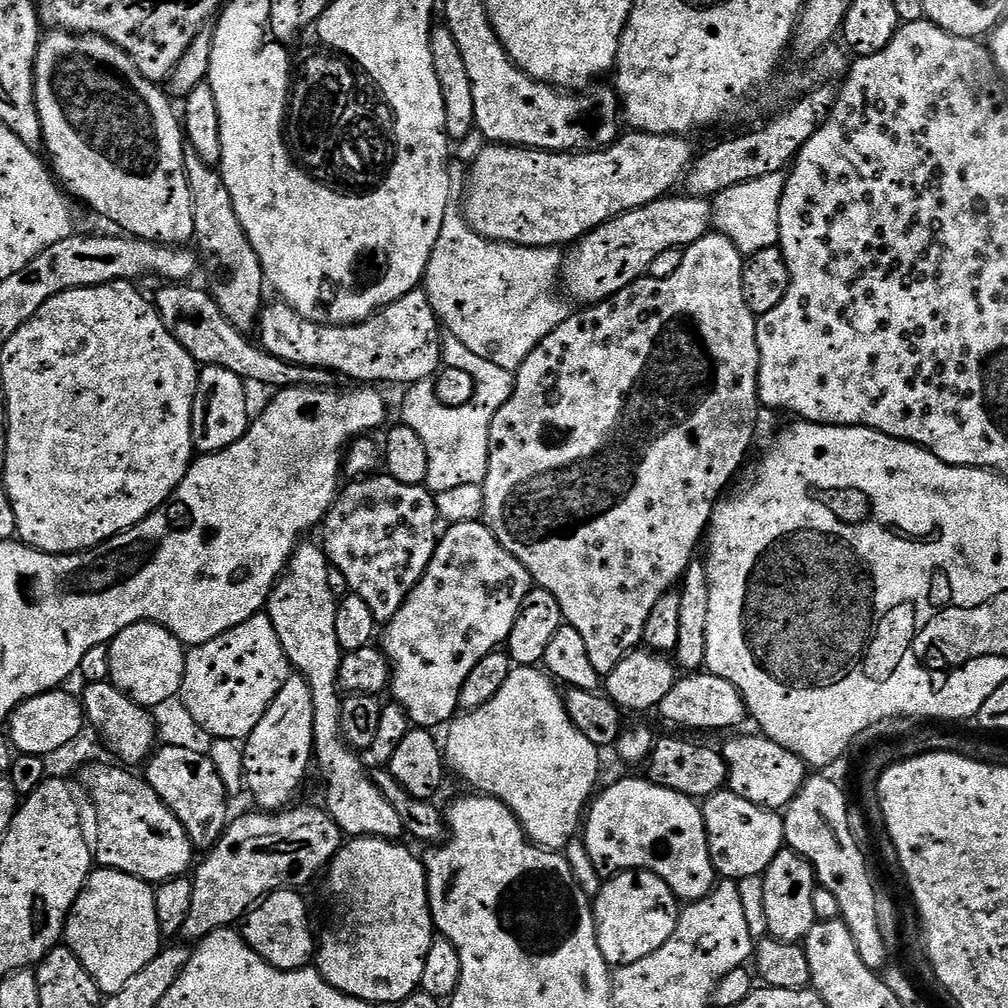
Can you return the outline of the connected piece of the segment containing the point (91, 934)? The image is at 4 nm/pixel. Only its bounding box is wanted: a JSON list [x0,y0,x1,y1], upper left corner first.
[62,867,162,997]

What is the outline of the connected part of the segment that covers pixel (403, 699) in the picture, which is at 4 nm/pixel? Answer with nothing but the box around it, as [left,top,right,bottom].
[382,522,533,730]

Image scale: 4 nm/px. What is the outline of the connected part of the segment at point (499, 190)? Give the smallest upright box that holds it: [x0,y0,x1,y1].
[466,130,694,248]

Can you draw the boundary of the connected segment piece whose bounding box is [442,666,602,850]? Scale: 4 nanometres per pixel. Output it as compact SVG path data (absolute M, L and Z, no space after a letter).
M536 666L513 667L502 690L498 690L486 706L457 715L446 731L448 741L443 741L442 751L447 767L451 771L453 768L472 787L469 789L501 800L520 819L524 835L531 843L545 850L564 850L575 836L577 839L582 817L597 791L602 752L586 734L582 734L582 730L578 730L578 726L574 726L561 689L547 671Z

